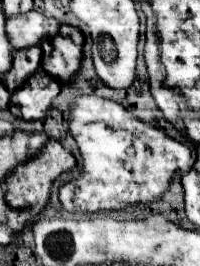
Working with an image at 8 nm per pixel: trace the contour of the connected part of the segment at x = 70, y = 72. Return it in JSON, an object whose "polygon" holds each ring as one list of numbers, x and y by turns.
{"polygon":[[63,25,61,35,41,49,41,67,47,75,55,77,59,83,69,83,77,75,83,61,83,35,79,29]]}

